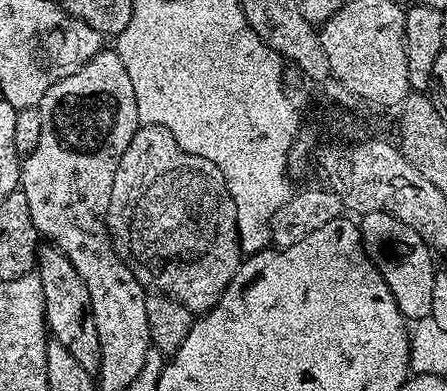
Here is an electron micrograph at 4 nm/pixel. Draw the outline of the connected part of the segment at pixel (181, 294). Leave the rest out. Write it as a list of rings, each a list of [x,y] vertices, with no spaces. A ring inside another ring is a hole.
[[[143,124],[132,138],[132,142],[128,142],[128,150],[124,150],[124,158],[120,158],[120,166],[116,166],[116,182],[112,182],[112,198],[106,215],[106,226],[110,230],[110,240],[118,251],[118,257],[126,263],[128,270],[132,270],[132,274],[142,283],[143,288],[171,296],[195,314],[208,312],[216,306],[216,302],[220,302],[228,282],[232,282],[236,270],[244,259],[242,245],[238,243],[236,202],[228,190],[228,182],[224,182],[224,174],[220,174],[220,166],[216,166],[216,162],[208,162],[208,158],[200,158],[200,154],[188,154],[188,150],[184,150],[178,145],[176,138],[172,138],[172,130],[164,130],[164,126]]]

